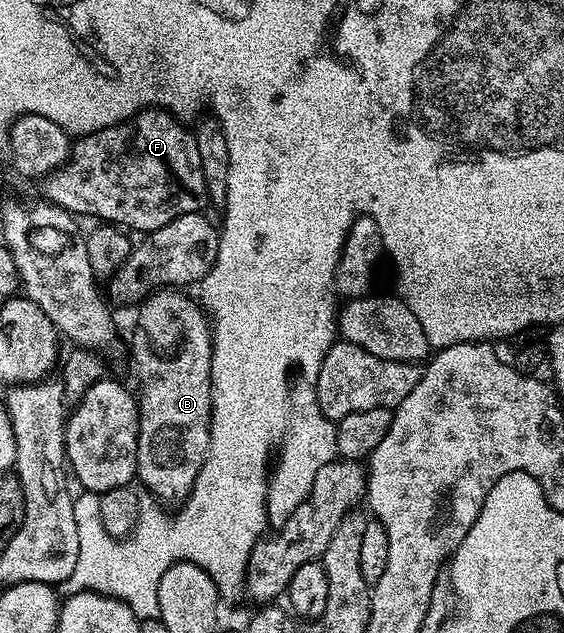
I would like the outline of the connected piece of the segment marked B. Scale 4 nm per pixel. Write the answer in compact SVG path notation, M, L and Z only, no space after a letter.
M162 288L151 293L137 309L138 316L132 336L132 360L136 368L136 374L140 382L138 391L137 408L139 410L139 436L138 436L138 458L136 459L136 474L139 483L143 483L159 501L163 503L181 503L187 499L192 492L193 484L204 465L205 456L209 448L209 426L212 423L212 336L211 325L201 305L192 297L180 293L176 288Z

